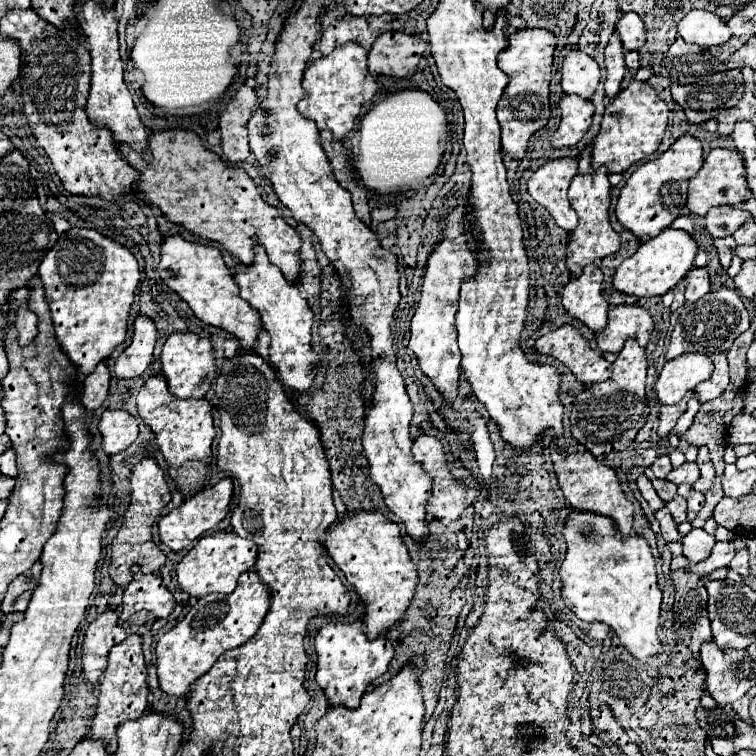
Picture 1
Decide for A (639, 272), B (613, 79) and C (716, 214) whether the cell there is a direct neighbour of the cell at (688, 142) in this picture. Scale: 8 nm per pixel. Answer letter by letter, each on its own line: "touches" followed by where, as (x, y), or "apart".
A: touches (660, 232)
B: apart
C: apart

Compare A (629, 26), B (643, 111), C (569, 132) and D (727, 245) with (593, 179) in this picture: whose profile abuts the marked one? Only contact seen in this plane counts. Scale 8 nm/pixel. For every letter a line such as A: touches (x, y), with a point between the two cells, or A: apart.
A: apart
B: touches (602, 166)
C: apart
D: apart

